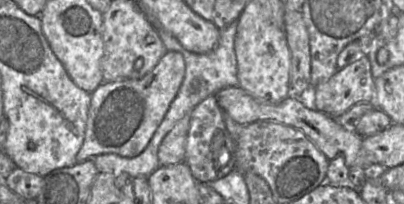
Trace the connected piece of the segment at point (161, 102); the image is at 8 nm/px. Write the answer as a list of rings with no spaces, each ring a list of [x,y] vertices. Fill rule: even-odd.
[[[166,51],[158,64],[140,79],[103,82],[91,93],[85,140],[77,154],[77,163],[107,153],[127,158],[138,156],[150,142],[175,99],[184,73],[183,55],[177,51]]]

